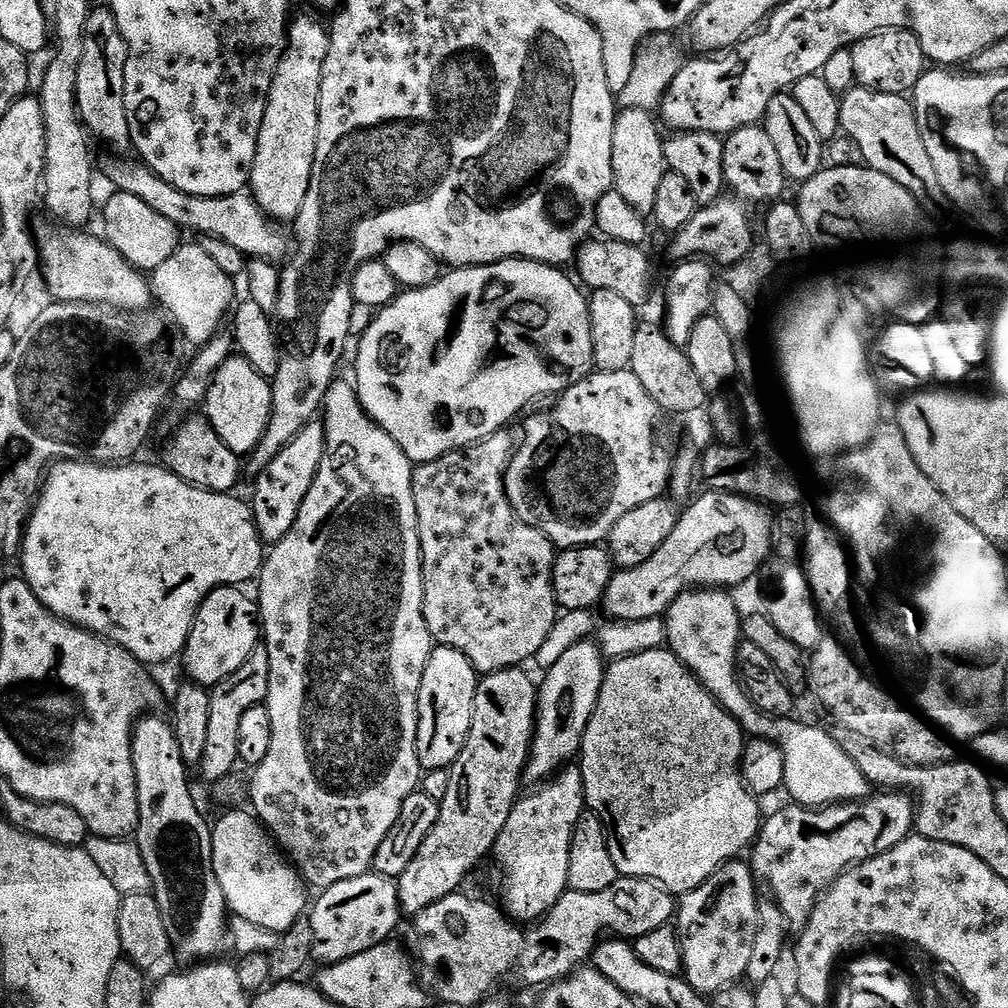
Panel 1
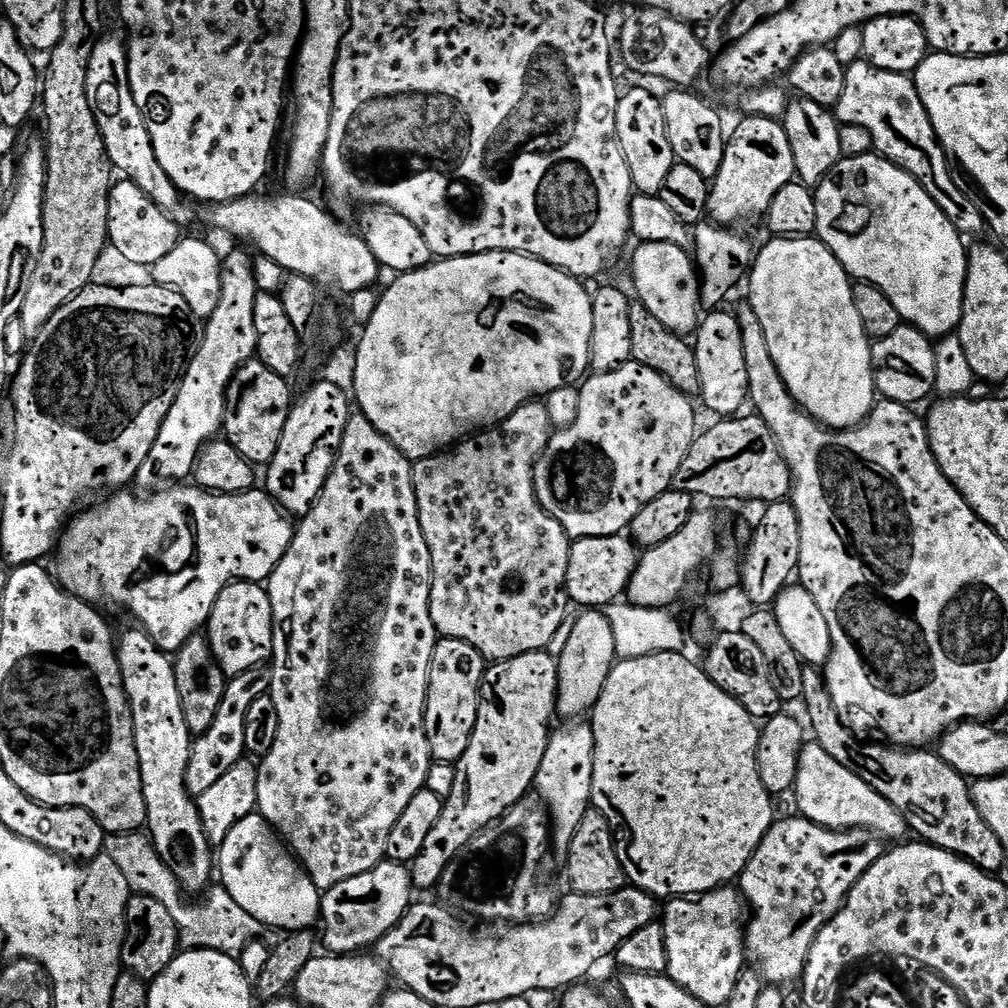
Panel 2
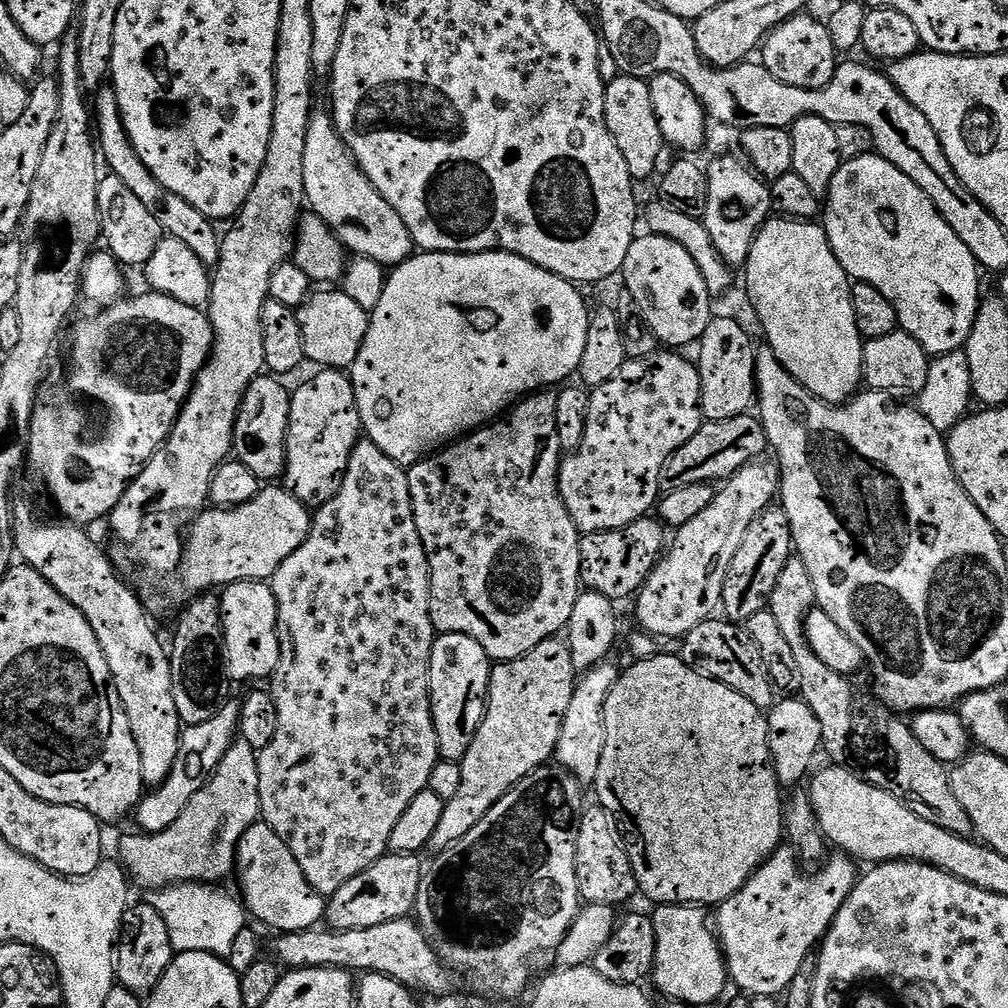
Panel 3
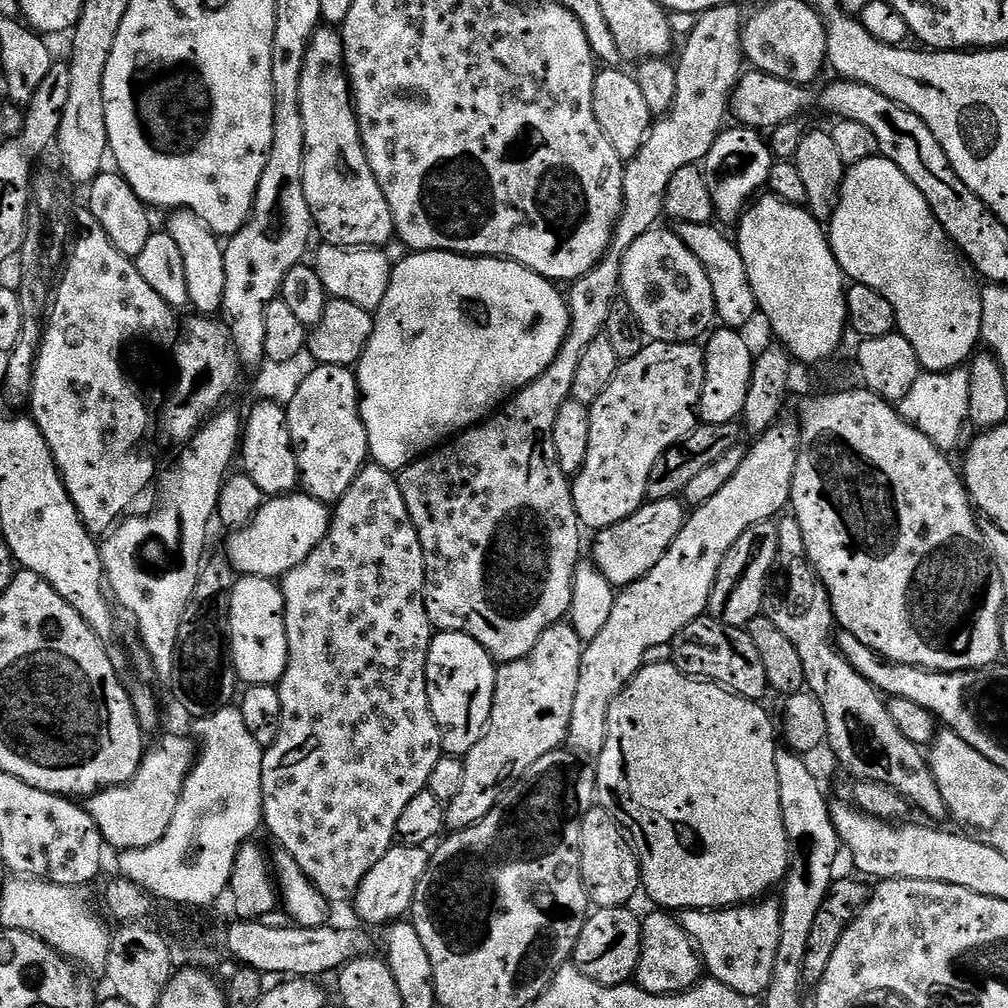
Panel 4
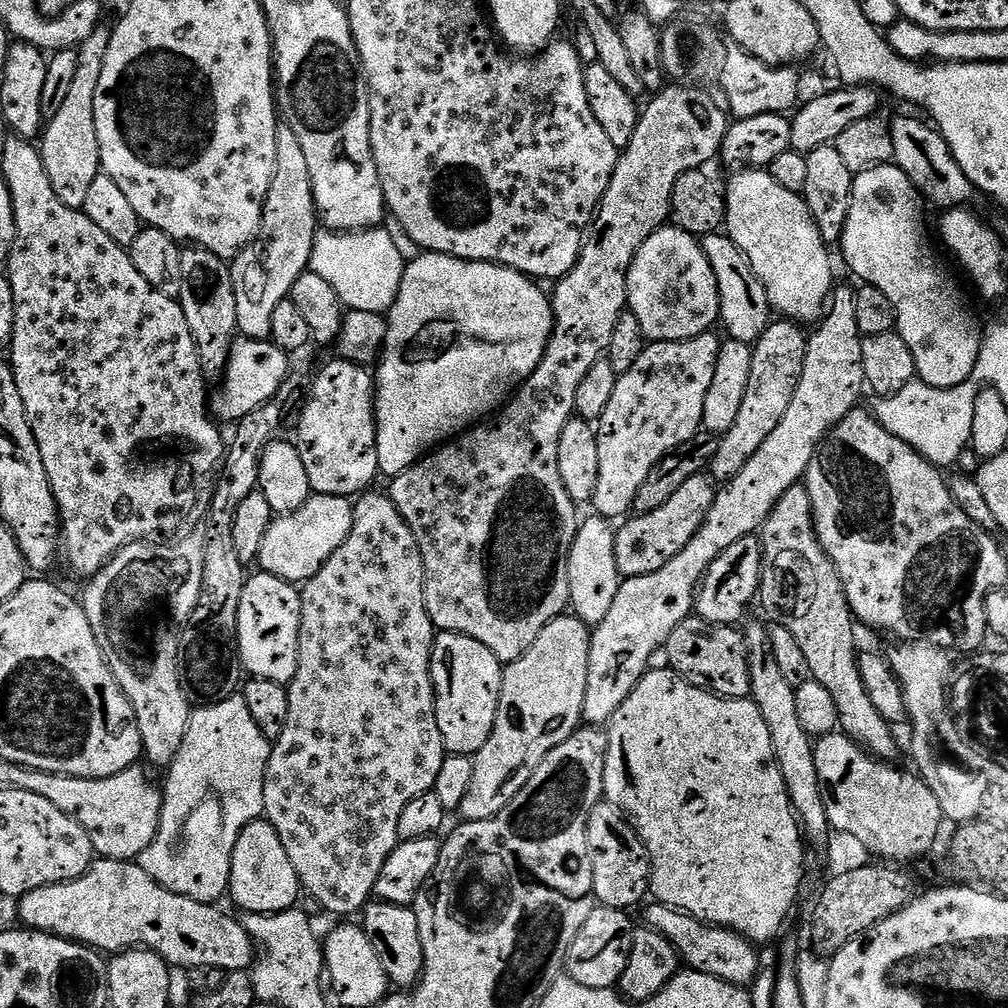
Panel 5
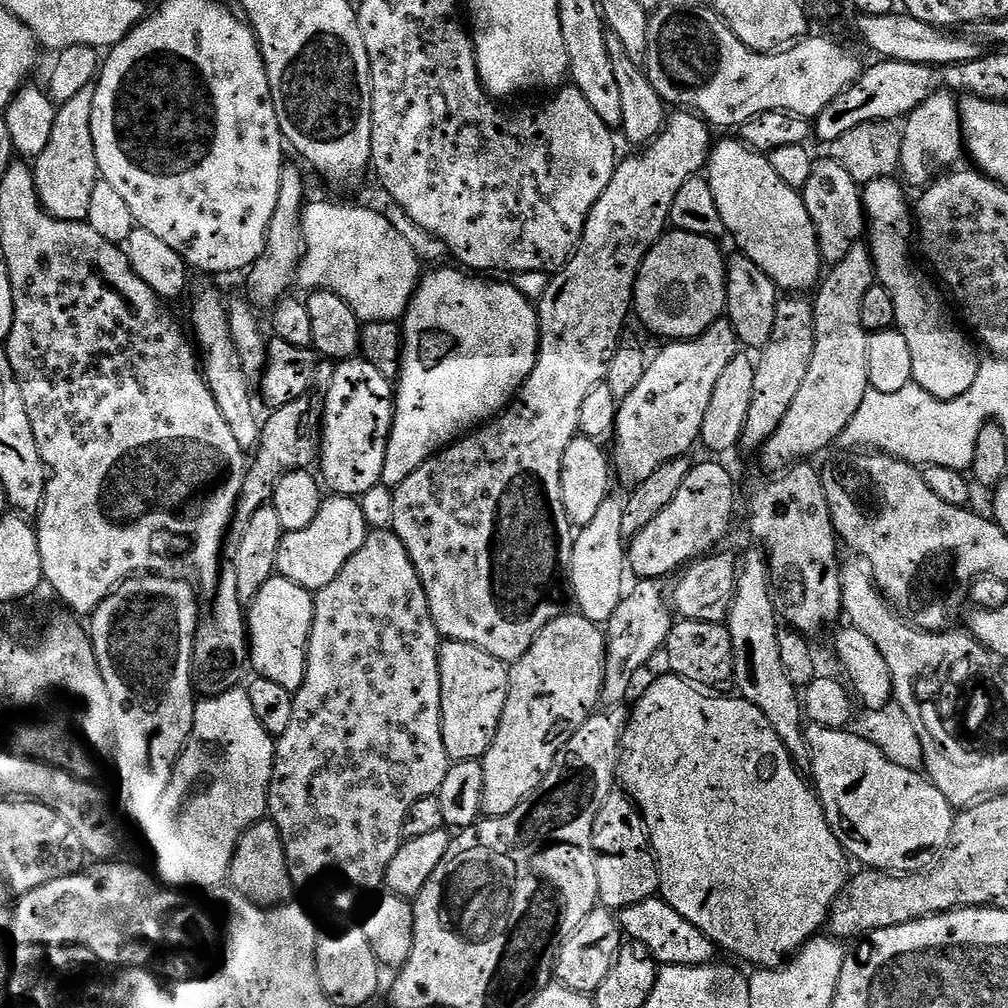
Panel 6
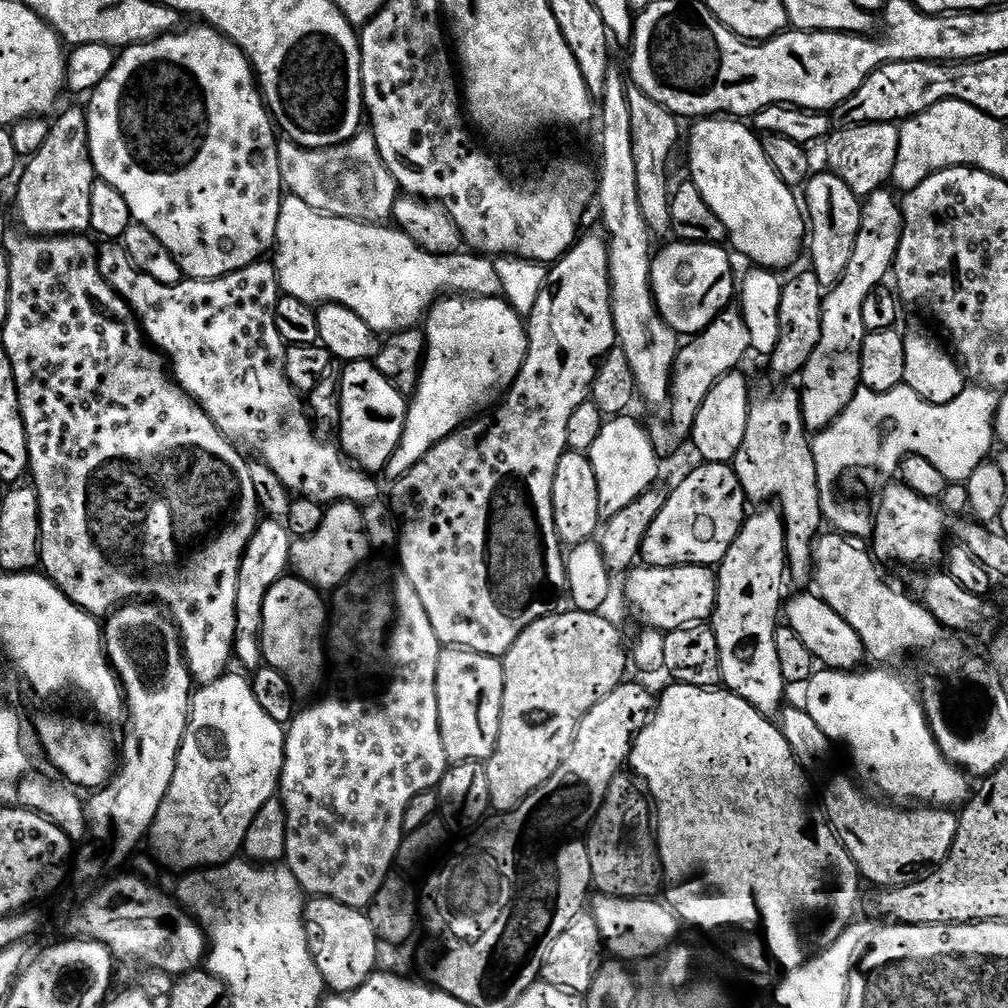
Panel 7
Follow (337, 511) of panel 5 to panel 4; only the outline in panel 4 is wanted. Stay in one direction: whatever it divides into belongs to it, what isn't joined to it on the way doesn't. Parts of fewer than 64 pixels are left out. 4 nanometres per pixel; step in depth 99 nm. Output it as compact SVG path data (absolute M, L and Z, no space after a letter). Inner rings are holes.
M300 490L265 499L264 504L258 510L258 514L254 514L250 523L245 528L235 529L229 535L232 537L228 540L226 559L232 565L232 569L240 576L261 576L267 580L282 578L287 572L294 570L294 566L301 564L318 546L318 542L322 542L322 538L326 538L329 519L329 505L312 496L304 495L303 491Z

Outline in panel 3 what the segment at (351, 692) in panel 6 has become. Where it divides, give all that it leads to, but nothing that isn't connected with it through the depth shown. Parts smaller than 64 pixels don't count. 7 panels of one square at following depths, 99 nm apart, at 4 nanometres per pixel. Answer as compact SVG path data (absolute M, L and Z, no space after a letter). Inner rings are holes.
M361 438L350 454L338 494L315 509L306 542L302 542L302 546L298 546L298 550L278 566L270 587L276 599L276 629L280 639L280 661L270 677L270 691L278 706L278 734L274 734L274 742L258 754L260 814L263 823L274 829L286 846L290 846L294 858L298 858L298 866L302 866L302 874L306 874L306 882L310 882L321 896L330 898L342 890L350 878L358 878L362 870L374 866L374 862L384 857L388 852L390 830L394 830L406 806L410 806L420 791L428 787L431 771L442 760L438 734L432 721L432 698L428 694L430 654L438 633L430 618L428 559L414 522L407 471L394 462L394 458L386 458L373 440Z

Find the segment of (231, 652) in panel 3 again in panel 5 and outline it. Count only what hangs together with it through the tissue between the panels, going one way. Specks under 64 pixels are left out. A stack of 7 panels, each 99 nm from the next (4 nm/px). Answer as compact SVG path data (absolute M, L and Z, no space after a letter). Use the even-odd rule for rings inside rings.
M260 570L257 573L257 576L249 575L245 579L242 602L238 602L236 646L240 653L240 666L249 677L266 678L266 682L278 682L286 686L298 670L298 634L302 622L300 588L269 572Z

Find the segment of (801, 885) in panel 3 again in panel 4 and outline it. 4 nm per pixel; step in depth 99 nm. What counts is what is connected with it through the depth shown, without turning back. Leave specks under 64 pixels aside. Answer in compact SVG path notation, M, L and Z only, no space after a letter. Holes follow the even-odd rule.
M761 898L750 904L719 910L685 908L678 916L681 926L695 944L696 951L700 953L703 971L711 979L730 986L730 990L746 998L763 997L770 986L770 980L774 978L774 960L778 958L778 938L780 937L780 900L772 899Z

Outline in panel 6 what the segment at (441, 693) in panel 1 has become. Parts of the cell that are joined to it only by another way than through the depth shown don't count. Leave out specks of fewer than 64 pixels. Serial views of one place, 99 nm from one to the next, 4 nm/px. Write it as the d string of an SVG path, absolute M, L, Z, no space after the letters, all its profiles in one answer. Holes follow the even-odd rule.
M444 640L440 645L440 677L442 678L442 738L446 746L449 761L479 761L490 750L496 737L496 731L502 718L502 710L506 706L508 693L508 669L505 661L486 654L473 644Z

